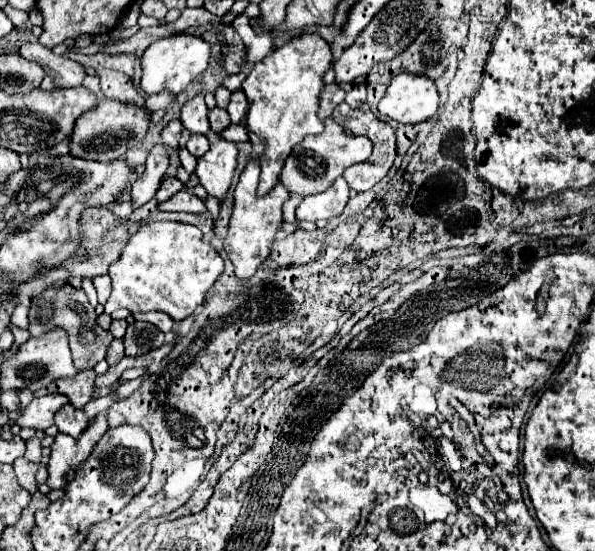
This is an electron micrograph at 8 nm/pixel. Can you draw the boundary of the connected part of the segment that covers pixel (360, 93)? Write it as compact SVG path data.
M357 81L357 83L353 83L353 87L349 89L349 93L347 93L347 97L345 97L345 103L355 109L355 107L359 107L361 103L365 103L365 99L367 99L367 87L365 87L363 81Z

